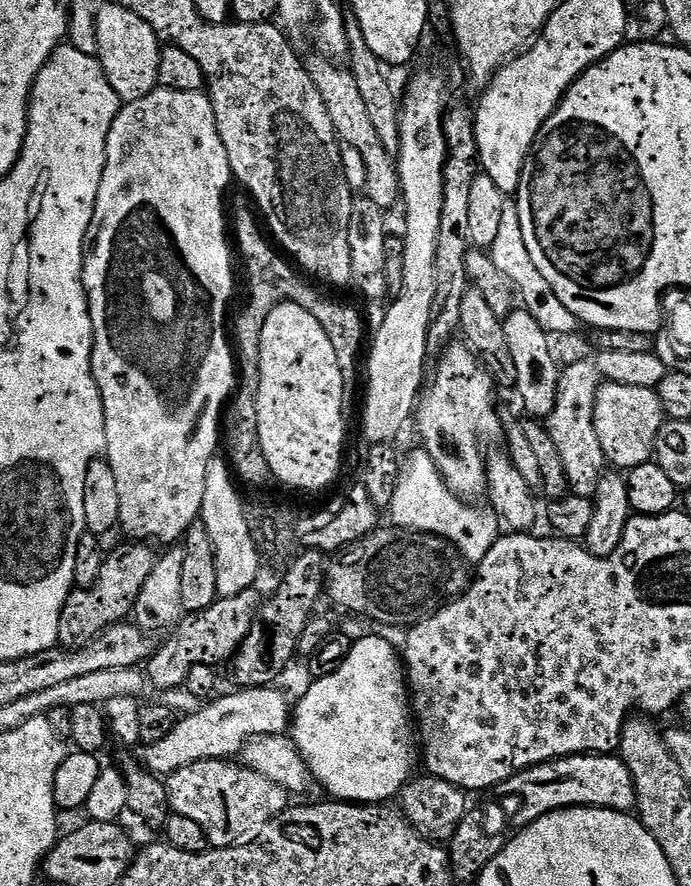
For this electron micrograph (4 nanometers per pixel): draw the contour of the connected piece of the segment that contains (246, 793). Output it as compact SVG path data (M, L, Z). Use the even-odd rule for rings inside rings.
M228 758L194 762L173 772L166 783L171 811L198 822L198 826L206 830L209 845L214 848L231 848L233 844L241 843L249 834L271 825L275 816L276 819L283 817L290 804L290 794L282 786Z

